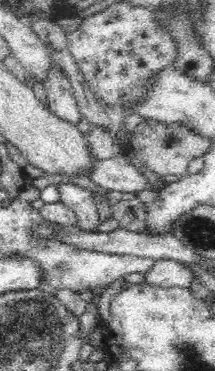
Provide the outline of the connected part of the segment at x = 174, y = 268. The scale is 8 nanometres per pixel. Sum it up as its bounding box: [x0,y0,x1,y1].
[144,260,193,288]

